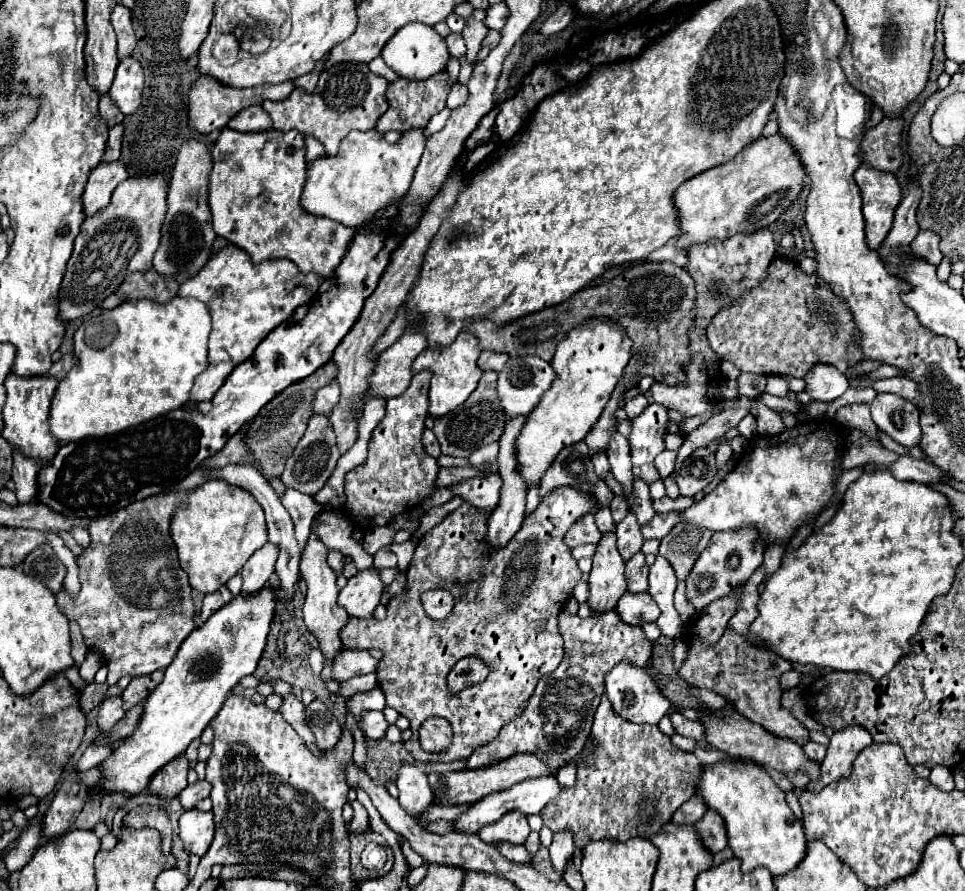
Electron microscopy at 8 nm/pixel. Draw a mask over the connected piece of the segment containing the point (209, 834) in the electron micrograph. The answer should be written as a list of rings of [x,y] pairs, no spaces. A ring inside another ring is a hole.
[[[198,809],[184,811],[180,817],[180,839],[184,845],[184,851],[188,855],[202,857],[214,837],[214,819],[212,811],[204,813]]]

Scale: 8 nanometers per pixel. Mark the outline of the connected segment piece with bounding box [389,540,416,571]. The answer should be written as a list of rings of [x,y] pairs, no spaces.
[[[409,540],[403,544],[392,542],[389,545],[389,548],[397,556],[397,568],[401,571],[406,571],[412,561],[416,544],[412,540]]]

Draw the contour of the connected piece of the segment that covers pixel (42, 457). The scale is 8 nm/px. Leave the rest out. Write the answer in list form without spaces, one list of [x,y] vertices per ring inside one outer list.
[[[10,373],[4,385],[8,391],[8,399],[4,405],[4,429],[2,429],[4,439],[22,455],[38,461],[38,465],[48,465],[54,459],[56,451],[60,449],[60,441],[54,435],[50,435],[50,423],[48,423],[50,401],[54,397],[58,381],[46,375],[18,377]]]

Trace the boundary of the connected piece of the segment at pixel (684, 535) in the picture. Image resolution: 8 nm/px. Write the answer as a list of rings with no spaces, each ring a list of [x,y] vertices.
[[[678,523],[672,531],[660,541],[660,555],[670,561],[676,571],[676,577],[684,581],[700,557],[704,547],[710,543],[712,531],[702,529],[690,523]]]

